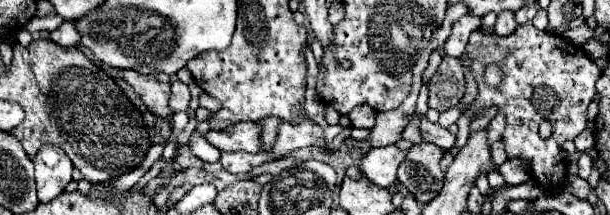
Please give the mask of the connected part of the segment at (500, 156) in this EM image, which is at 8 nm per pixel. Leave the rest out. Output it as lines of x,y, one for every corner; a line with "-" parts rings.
501,140
491,145
491,156
497,167
499,167
508,159
504,149
504,145

